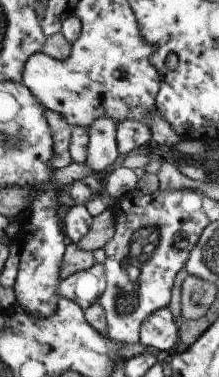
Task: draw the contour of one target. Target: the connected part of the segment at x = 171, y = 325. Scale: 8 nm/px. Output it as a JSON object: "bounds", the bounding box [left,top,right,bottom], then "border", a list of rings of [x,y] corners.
{"bounds":[140,307,179,355],"border":[[[169,307],[147,316],[140,328],[140,343],[164,355],[179,344],[179,329]]]}

